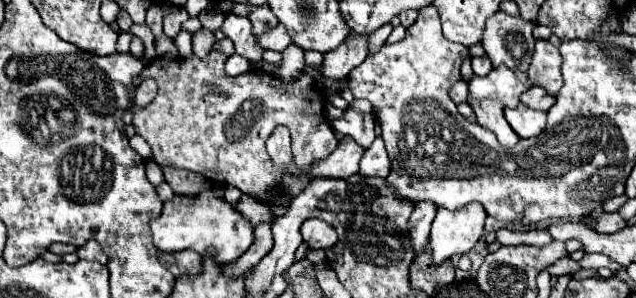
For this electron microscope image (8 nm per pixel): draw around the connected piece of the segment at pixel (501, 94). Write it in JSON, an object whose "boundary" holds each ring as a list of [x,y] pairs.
{"boundary":[[[499,66],[483,78],[473,76],[473,80],[469,82],[469,98],[473,100],[491,98],[499,100],[503,106],[517,106],[519,96],[529,86],[531,84],[527,82],[527,74],[519,74],[515,70],[509,70],[507,66]]]}

